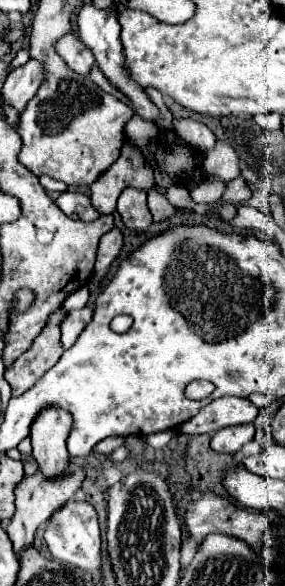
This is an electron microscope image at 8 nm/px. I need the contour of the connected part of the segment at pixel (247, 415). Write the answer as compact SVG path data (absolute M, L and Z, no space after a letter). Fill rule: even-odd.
M222 396L210 402L208 406L204 406L188 422L180 424L178 430L184 434L206 434L206 432L212 434L226 426L254 422L256 416L258 416L258 408L250 400L238 396Z

